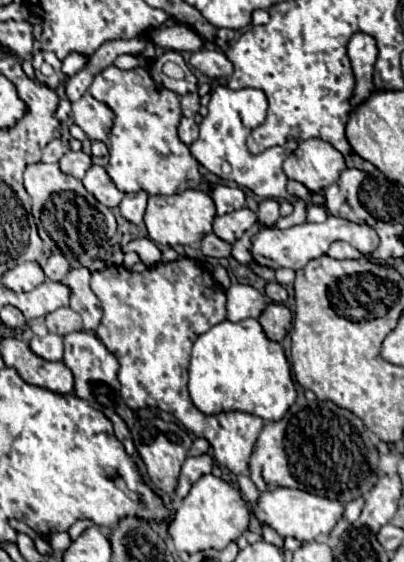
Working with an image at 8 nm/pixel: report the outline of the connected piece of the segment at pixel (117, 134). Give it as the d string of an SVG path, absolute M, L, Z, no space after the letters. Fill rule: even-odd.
M107 66L93 78L89 92L115 112L107 174L121 192L145 190L147 194L173 196L201 184L199 162L177 136L181 122L179 96L157 86L145 66L133 70Z

